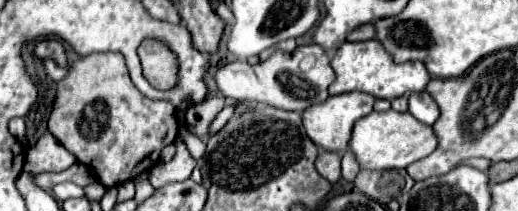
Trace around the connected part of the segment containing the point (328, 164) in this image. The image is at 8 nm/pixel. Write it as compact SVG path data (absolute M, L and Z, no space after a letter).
M320 151L316 159L316 169L322 177L326 177L330 183L336 183L340 179L340 155L332 151Z

